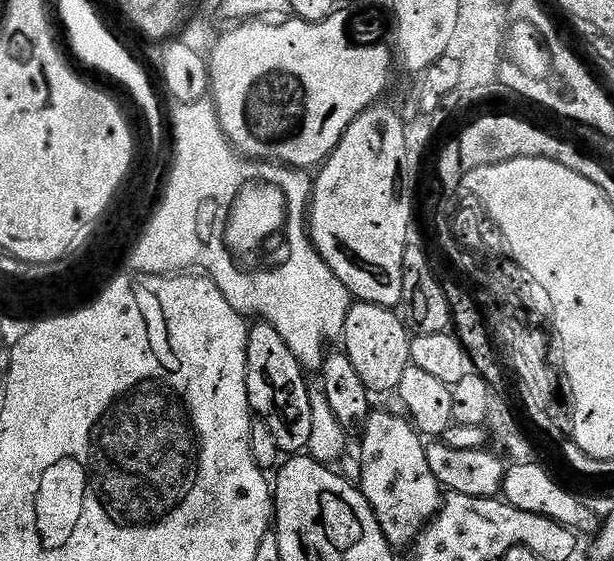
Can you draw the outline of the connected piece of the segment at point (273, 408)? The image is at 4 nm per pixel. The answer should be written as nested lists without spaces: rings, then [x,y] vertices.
[[[256,321],[248,332],[248,400],[253,412],[266,425],[278,440],[281,452],[300,453],[308,446],[313,428],[311,413],[311,390],[306,369],[294,357],[290,345],[282,339],[282,333],[271,323]]]

